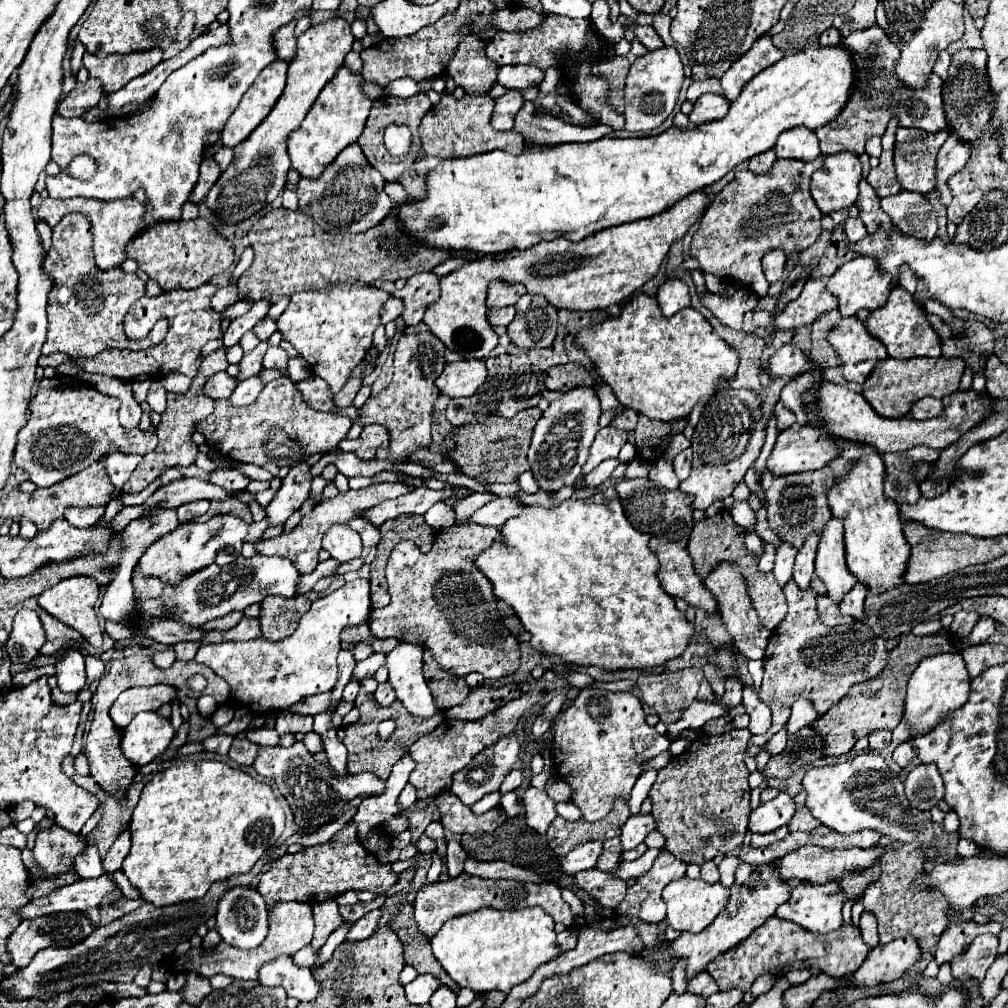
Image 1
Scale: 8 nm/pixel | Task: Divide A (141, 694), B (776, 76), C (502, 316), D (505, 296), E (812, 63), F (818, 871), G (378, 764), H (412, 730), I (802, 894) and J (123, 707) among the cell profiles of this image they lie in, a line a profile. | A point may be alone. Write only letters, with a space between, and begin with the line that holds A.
A J
B E
C
D
F
G H
I

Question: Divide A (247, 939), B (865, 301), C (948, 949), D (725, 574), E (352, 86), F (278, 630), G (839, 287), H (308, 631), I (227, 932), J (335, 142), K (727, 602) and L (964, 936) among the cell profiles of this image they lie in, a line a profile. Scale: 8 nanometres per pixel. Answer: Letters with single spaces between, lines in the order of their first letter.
A I
B G
C L
D K
E J
F
H

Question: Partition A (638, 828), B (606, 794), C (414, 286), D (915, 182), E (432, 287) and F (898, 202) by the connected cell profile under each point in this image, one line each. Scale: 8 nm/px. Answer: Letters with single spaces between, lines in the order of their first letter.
A
B
C E
D
F

